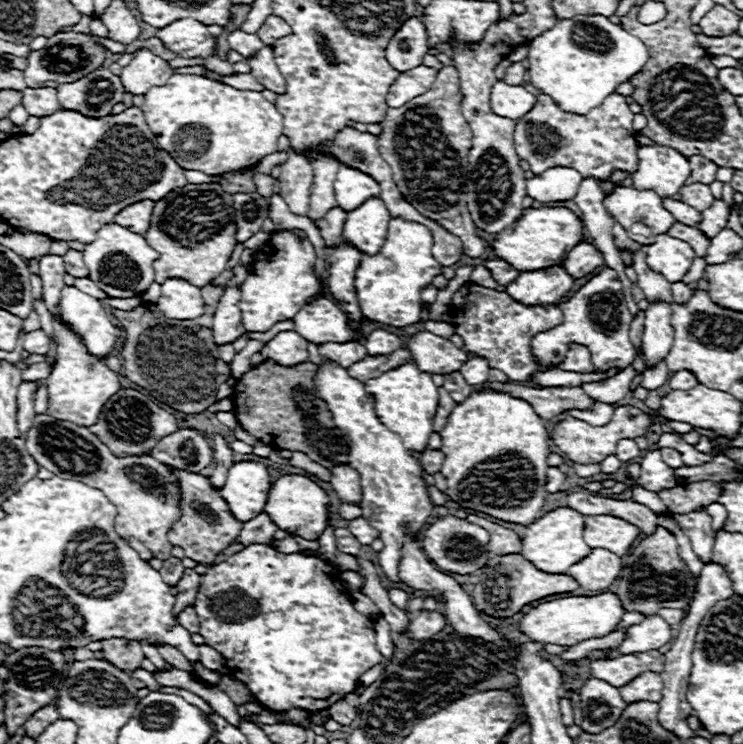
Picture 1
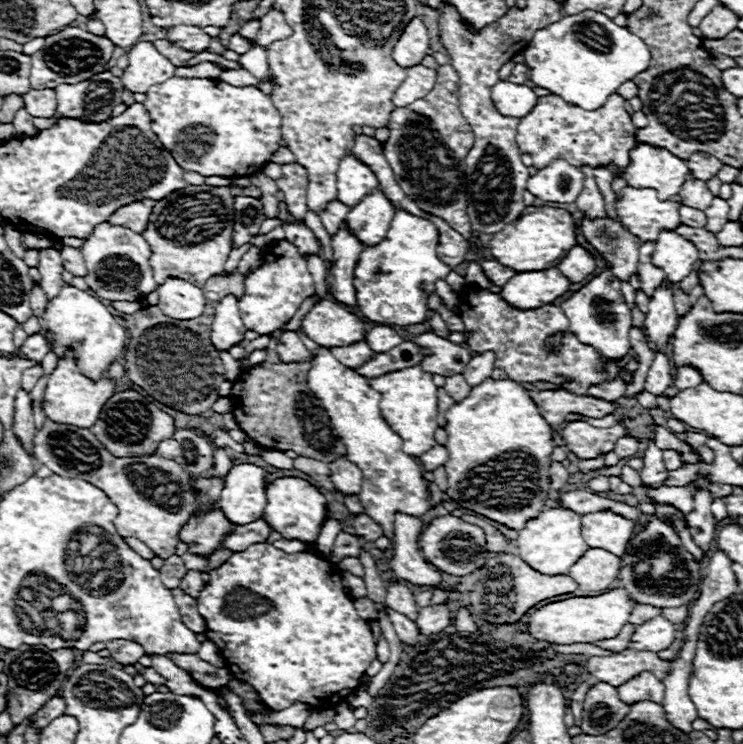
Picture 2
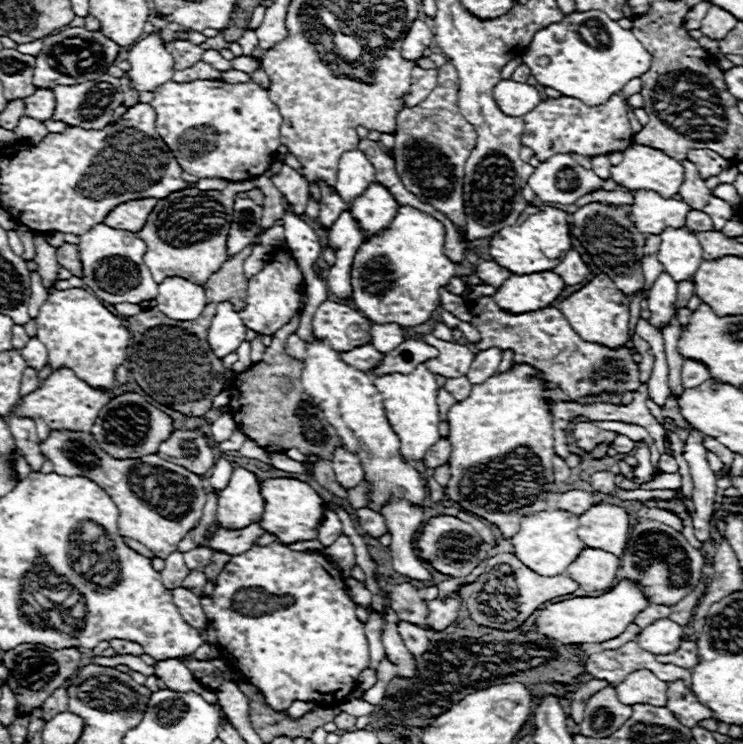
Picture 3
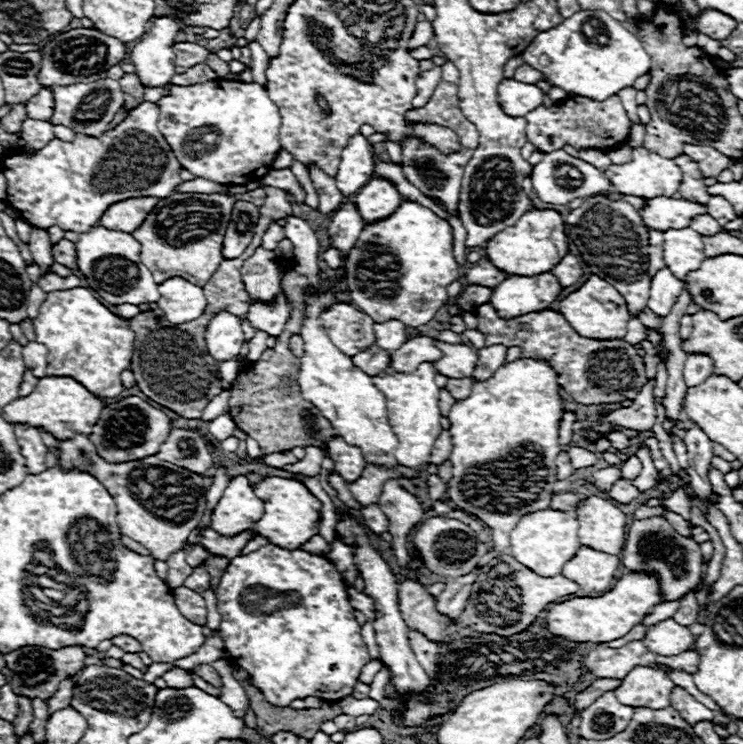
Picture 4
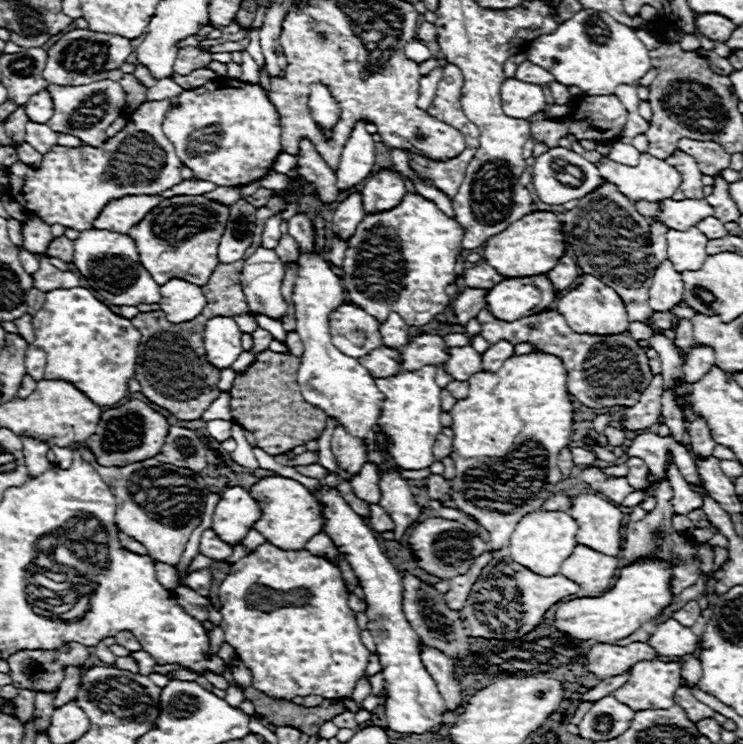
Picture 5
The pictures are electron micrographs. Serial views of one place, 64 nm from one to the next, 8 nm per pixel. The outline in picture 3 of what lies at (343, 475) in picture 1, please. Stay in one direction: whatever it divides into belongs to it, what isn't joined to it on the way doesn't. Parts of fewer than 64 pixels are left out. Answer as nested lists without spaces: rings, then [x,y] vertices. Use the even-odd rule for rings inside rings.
[[[338,448],[334,452],[334,458],[330,460],[330,466],[334,470],[334,476],[336,476],[338,484],[346,490],[358,486],[364,478],[364,470],[362,470],[358,458],[346,448]]]

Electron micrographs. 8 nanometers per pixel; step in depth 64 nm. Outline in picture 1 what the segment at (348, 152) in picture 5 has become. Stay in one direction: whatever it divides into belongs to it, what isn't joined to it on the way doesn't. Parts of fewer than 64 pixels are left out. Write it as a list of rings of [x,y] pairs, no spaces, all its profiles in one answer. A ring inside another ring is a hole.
[[[340,168],[334,182],[334,198],[342,210],[352,212],[362,206],[368,198],[380,198],[380,188],[374,178],[358,170]]]

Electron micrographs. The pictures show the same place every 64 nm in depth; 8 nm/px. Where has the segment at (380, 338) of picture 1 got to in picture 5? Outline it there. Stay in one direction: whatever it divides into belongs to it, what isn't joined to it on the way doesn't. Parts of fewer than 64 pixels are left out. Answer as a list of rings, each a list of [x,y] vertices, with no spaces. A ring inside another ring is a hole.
[[[390,314],[378,330],[382,334],[382,344],[386,348],[400,348],[408,342],[408,324],[398,314]]]

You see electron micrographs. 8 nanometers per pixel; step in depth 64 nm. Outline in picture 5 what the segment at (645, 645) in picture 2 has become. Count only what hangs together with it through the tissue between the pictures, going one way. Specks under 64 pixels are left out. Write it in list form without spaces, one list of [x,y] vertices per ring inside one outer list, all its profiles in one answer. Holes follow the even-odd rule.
[[[668,618],[658,624],[656,632],[648,640],[648,646],[652,646],[660,656],[682,656],[692,654],[698,648],[698,636],[674,618]]]

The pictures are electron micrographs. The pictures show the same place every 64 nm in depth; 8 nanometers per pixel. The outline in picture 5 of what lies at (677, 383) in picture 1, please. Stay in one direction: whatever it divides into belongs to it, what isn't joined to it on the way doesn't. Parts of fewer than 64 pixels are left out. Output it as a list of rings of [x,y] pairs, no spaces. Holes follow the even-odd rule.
[[[694,348],[684,360],[684,380],[688,384],[694,384],[702,380],[712,366],[714,366],[714,350]]]

